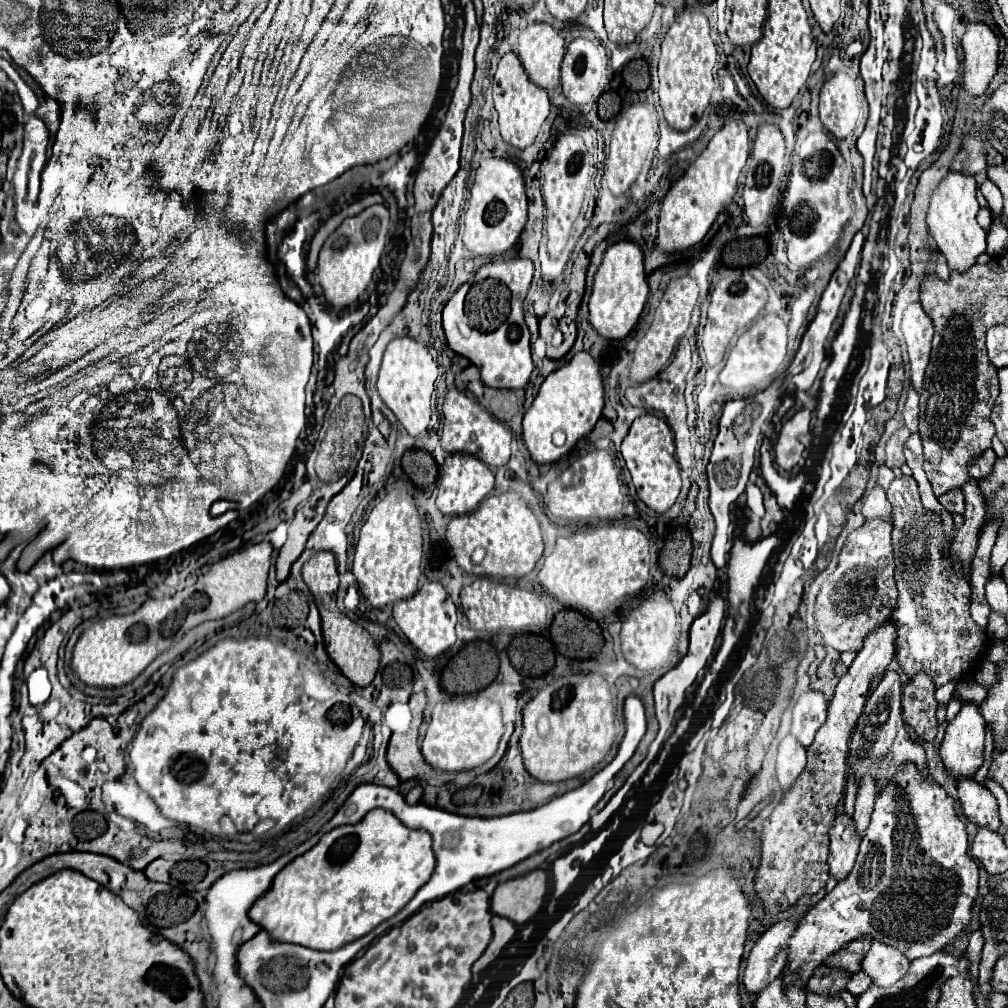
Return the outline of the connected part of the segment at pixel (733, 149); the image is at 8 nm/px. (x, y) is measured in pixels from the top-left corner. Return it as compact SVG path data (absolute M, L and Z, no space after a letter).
M734 120L722 126L712 136L708 146L692 162L688 172L662 198L660 216L658 216L658 238L656 238L656 244L662 252L680 252L692 248L706 236L716 216L732 202L740 170L744 168L748 156L750 156L748 128L742 120Z

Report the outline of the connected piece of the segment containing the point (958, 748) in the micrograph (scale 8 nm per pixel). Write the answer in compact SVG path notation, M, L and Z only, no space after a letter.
M964 702L954 720L946 726L946 736L940 746L940 756L952 776L974 776L974 772L984 762L984 740L986 740L986 720L980 714L980 706Z

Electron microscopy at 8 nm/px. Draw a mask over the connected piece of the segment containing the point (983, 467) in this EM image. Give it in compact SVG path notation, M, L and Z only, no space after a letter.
M988 448L986 452L982 452L982 456L974 456L974 460L970 460L970 476L974 476L976 480L980 480L986 474L990 474L996 458L998 456L996 456L996 452L992 448Z

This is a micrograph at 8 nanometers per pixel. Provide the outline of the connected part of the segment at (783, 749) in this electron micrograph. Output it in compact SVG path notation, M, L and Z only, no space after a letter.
M786 736L778 746L778 780L784 790L788 790L800 772L806 766L806 748L794 740L794 736Z

